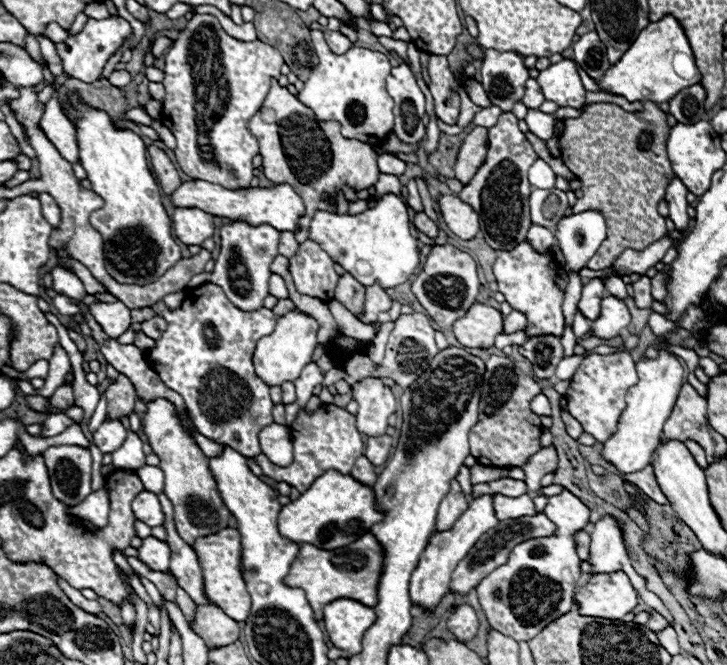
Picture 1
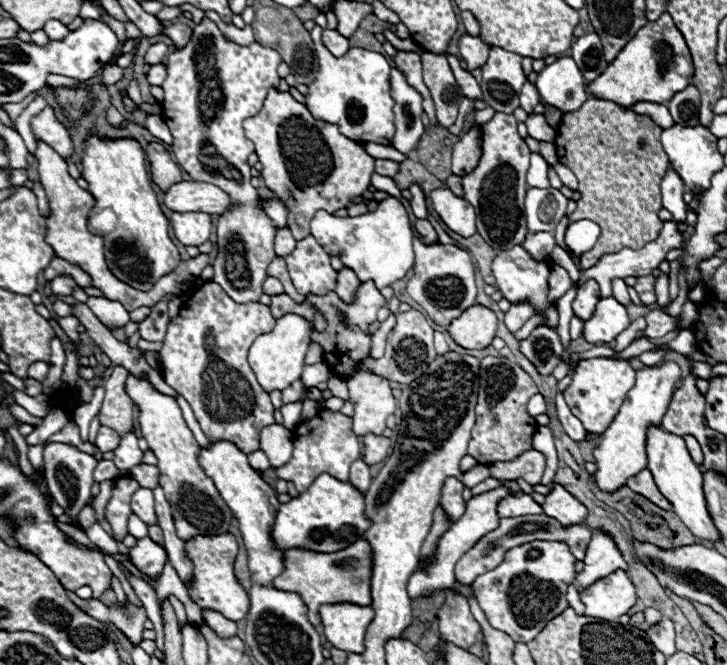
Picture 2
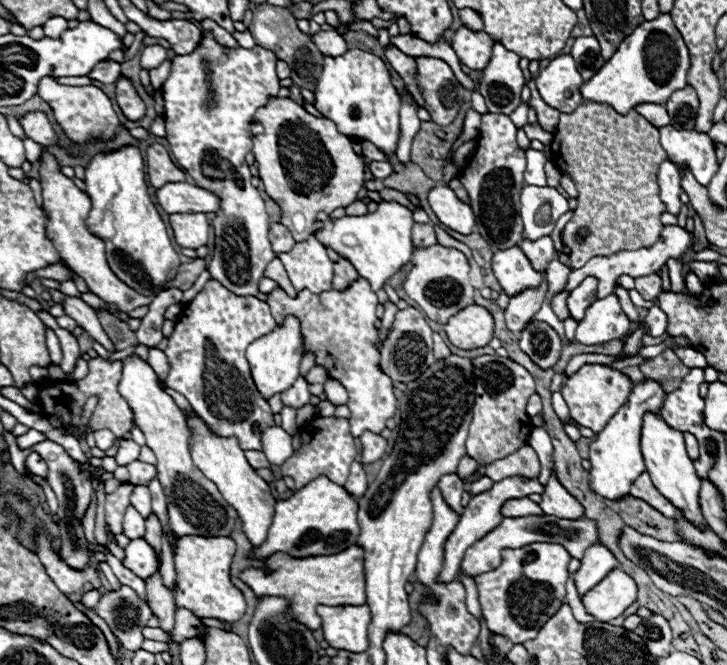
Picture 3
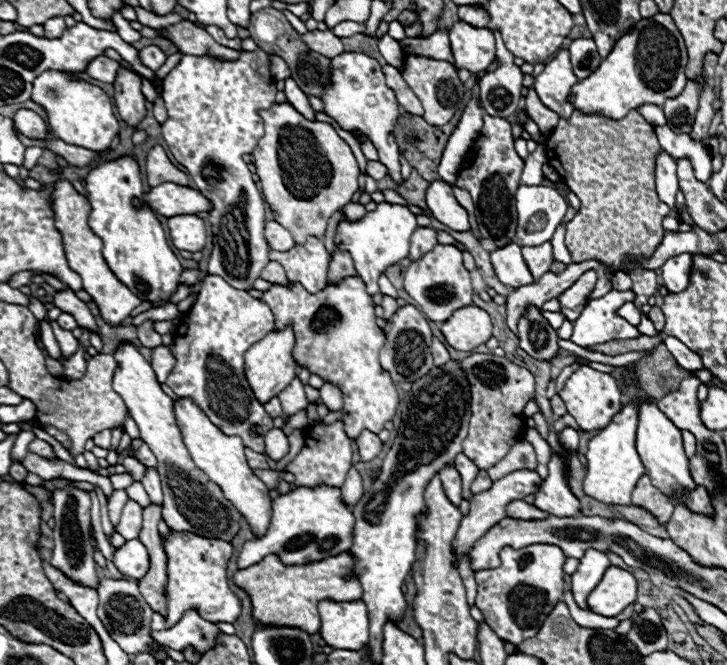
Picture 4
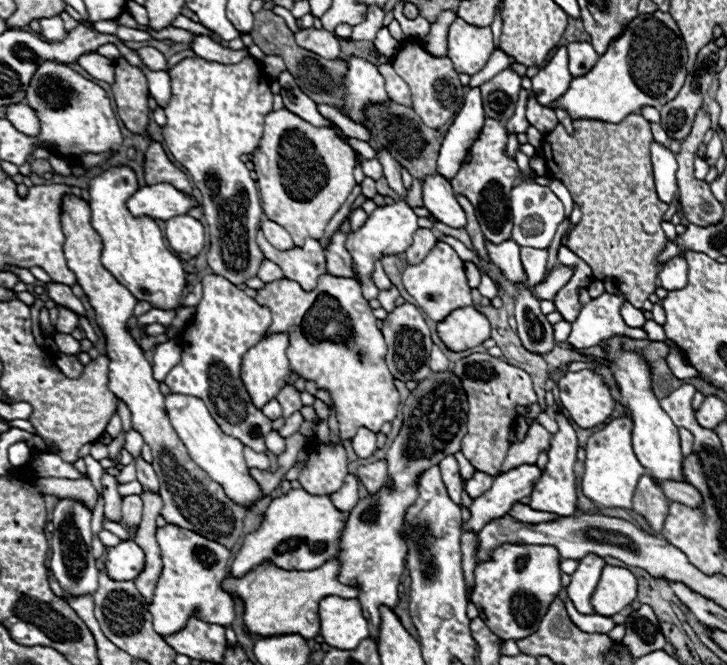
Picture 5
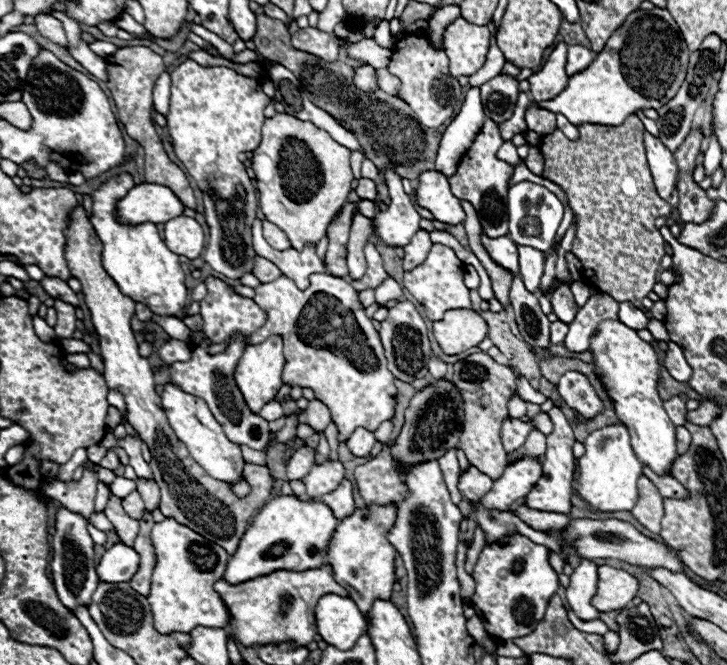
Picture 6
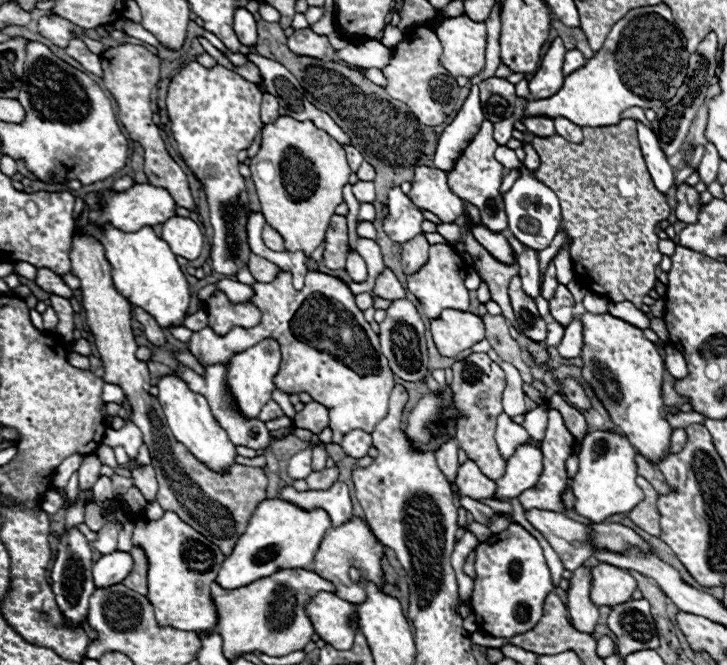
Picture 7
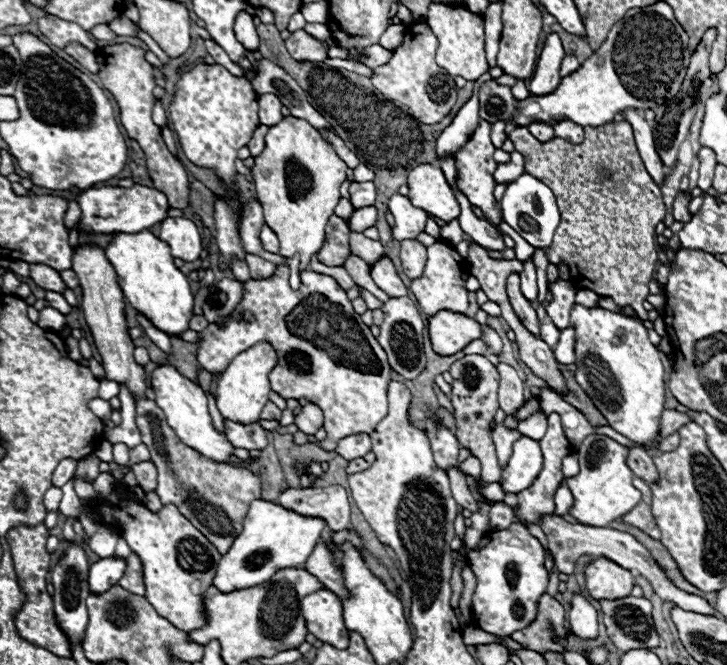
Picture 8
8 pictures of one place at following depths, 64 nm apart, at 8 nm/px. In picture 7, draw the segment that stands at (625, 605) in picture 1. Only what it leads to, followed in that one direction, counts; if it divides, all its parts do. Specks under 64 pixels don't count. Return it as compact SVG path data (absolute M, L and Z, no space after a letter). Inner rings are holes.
M598 564L592 568L592 602L594 606L618 606L632 598L632 592L638 588L636 580L622 568L612 564Z

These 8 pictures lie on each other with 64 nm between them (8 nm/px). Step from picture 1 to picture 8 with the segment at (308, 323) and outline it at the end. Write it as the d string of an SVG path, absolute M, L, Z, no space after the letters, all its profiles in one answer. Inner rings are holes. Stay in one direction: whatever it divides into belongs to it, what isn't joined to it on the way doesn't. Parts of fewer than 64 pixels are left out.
M258 342L256 346L248 348L246 352L238 354L230 366L224 370L224 374L218 380L218 410L226 420L234 420L240 424L258 422L260 412L264 408L264 402L268 402L270 394L270 380L268 374L276 366L276 350L270 342Z

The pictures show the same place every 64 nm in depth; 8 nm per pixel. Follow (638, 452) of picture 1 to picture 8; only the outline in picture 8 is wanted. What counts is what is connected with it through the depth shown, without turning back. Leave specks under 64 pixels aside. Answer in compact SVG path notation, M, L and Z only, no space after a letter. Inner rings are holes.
M590 434L578 448L580 472L574 478L568 478L566 484L574 496L574 506L570 514L588 526L608 526L612 520L628 514L640 500L642 492L632 486L634 472L626 464L628 448L604 434Z

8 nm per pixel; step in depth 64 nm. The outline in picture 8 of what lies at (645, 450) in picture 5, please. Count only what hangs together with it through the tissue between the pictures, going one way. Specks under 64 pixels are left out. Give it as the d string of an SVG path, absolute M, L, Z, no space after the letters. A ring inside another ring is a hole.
M574 304L570 314L570 324L580 332L580 346L576 346L576 382L592 398L596 408L604 414L610 428L630 438L642 448L654 450L660 442L660 416L664 410L664 364L660 352L648 340L648 330L634 318L604 310L604 308L586 308Z

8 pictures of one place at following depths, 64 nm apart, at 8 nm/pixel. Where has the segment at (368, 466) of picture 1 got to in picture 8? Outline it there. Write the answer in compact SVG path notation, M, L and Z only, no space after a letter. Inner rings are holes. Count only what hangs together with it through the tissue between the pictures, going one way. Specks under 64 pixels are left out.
M344 486L328 488L286 488L280 494L280 504L296 510L298 514L322 516L332 530L350 528L350 500Z

